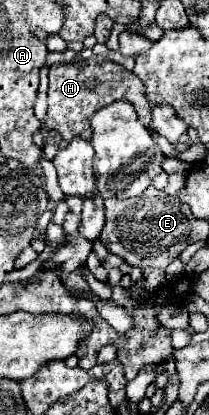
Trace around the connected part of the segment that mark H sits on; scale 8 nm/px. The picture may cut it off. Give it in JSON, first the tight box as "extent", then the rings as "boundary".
{"extent":[45,61,151,141],"boundary":[[[101,61],[101,63],[69,63],[69,65],[51,65],[49,67],[49,111],[45,117],[45,129],[55,129],[61,133],[61,137],[67,141],[71,135],[83,135],[85,139],[91,137],[91,115],[113,103],[113,101],[129,101],[133,103],[139,121],[143,125],[151,123],[151,109],[147,103],[147,97],[143,95],[143,83],[139,83],[139,77],[127,71],[125,67],[113,63],[113,61]]]}

